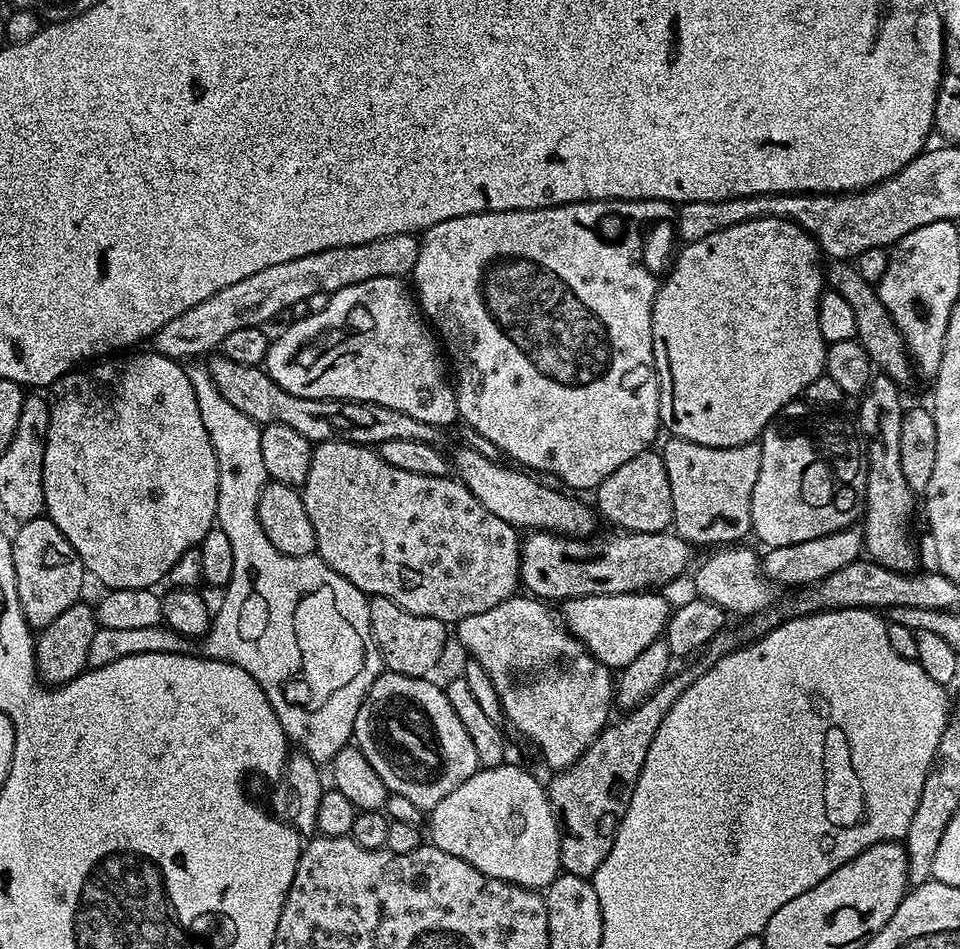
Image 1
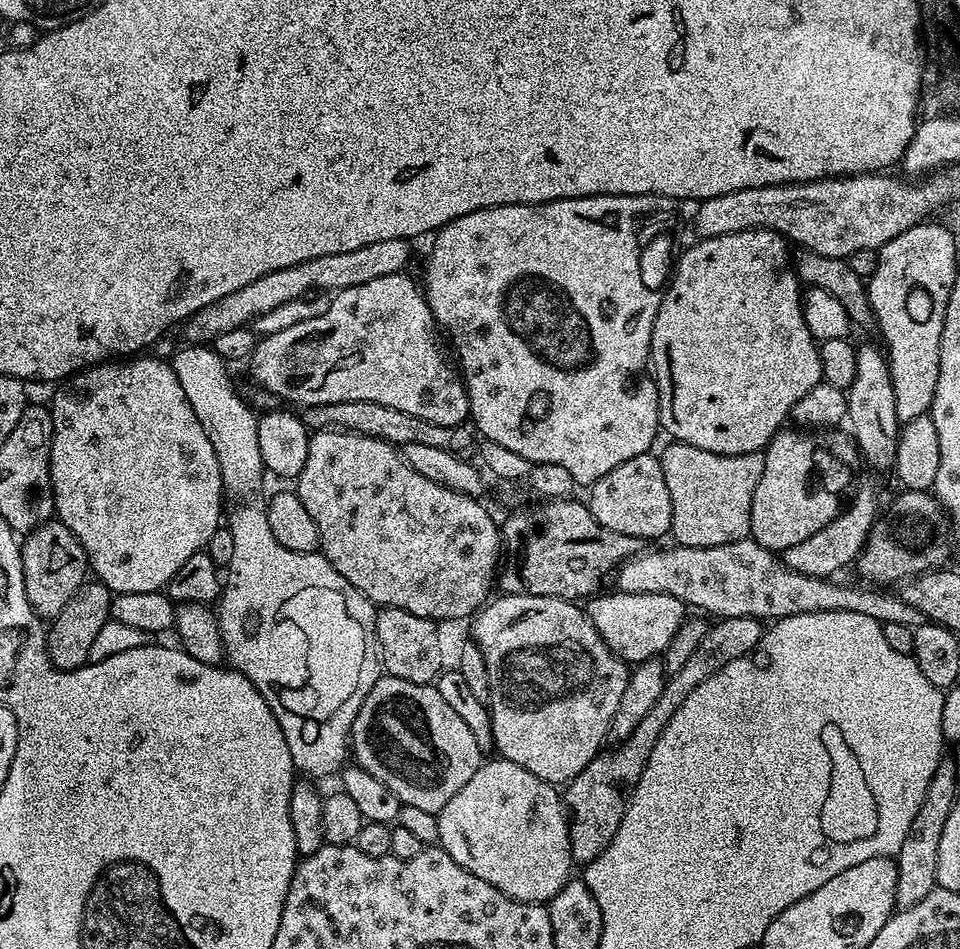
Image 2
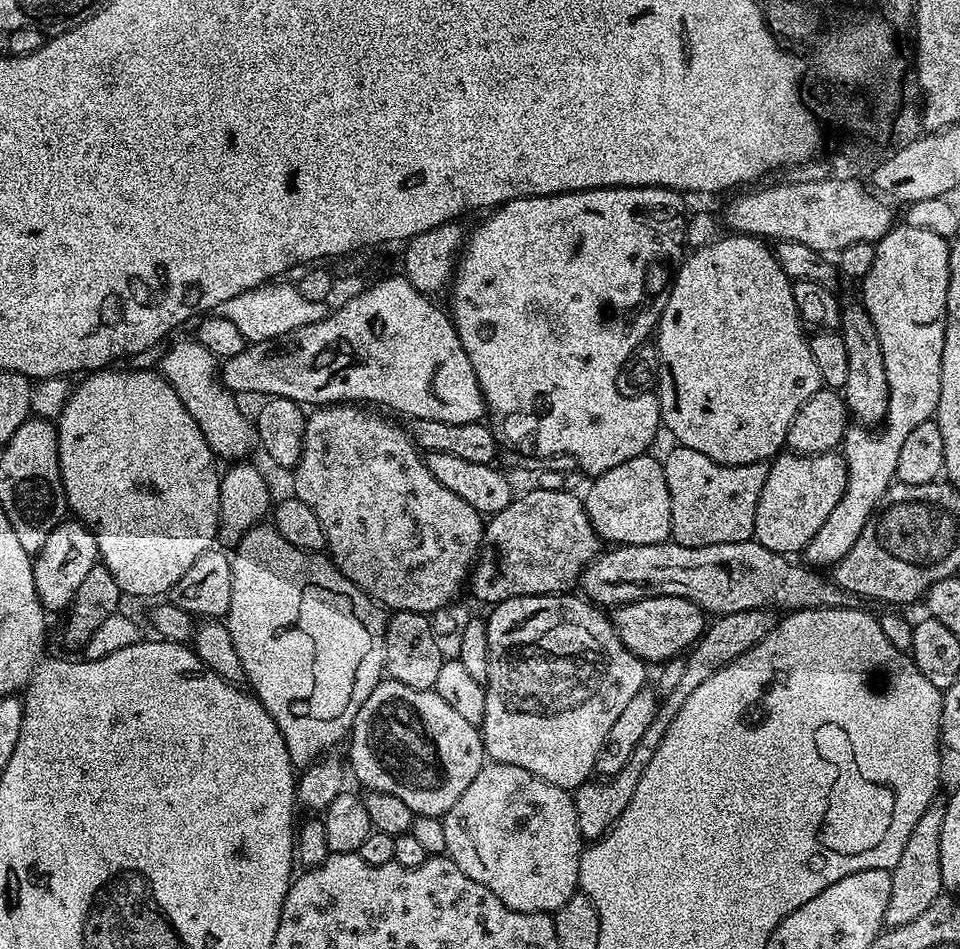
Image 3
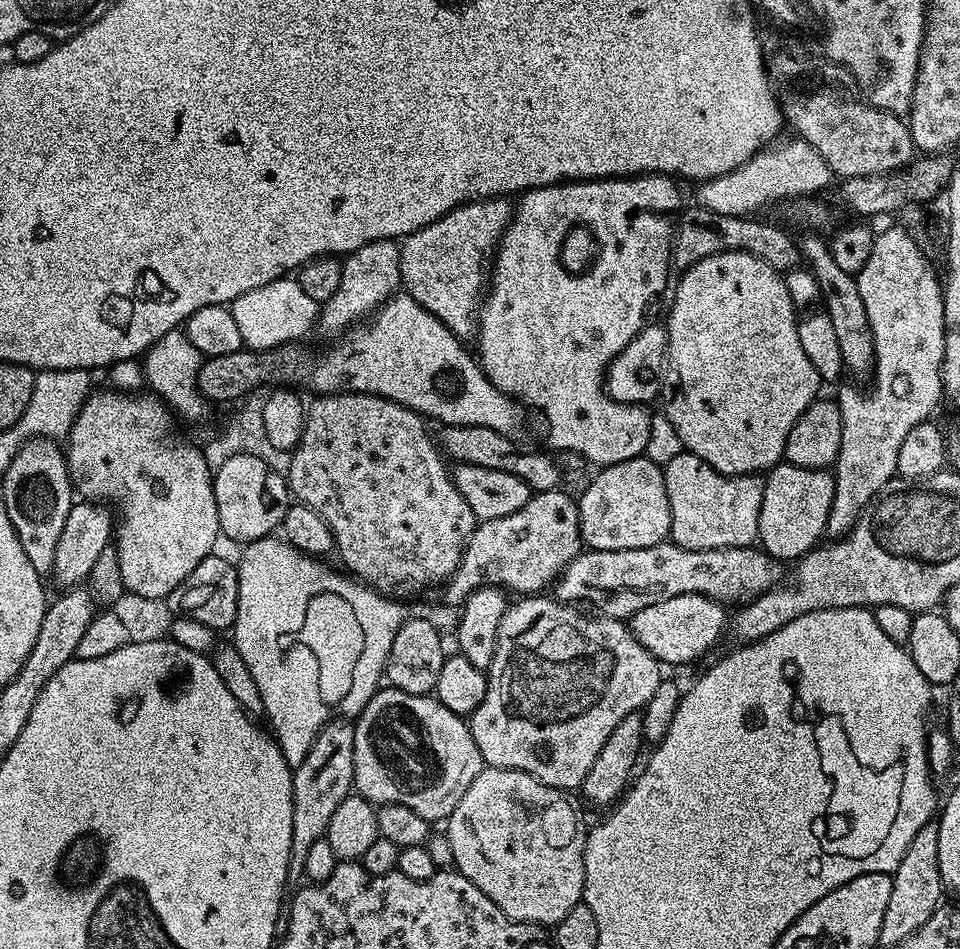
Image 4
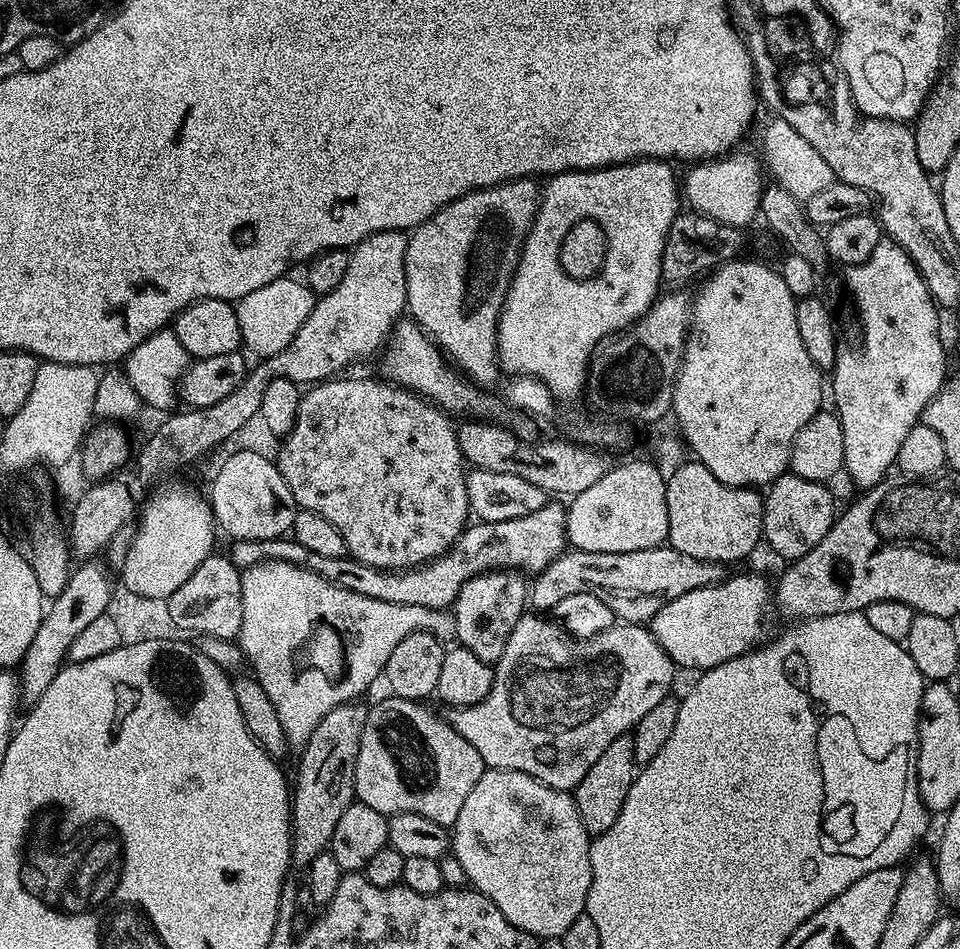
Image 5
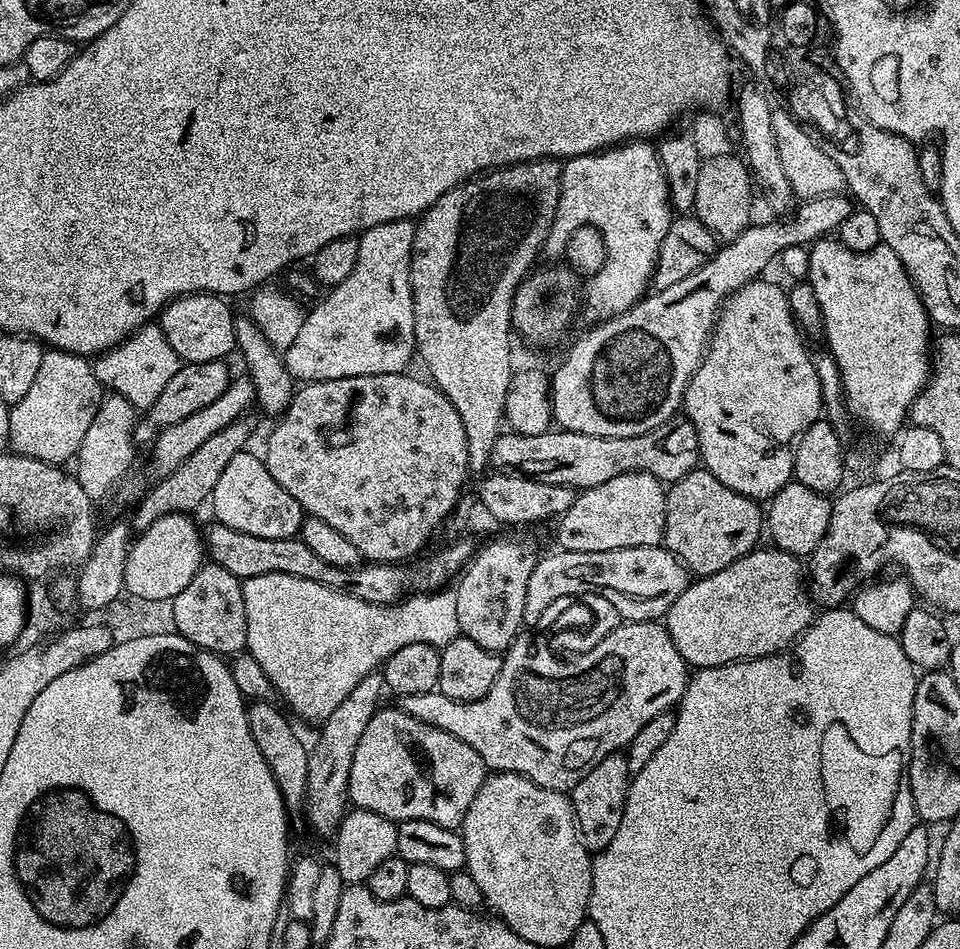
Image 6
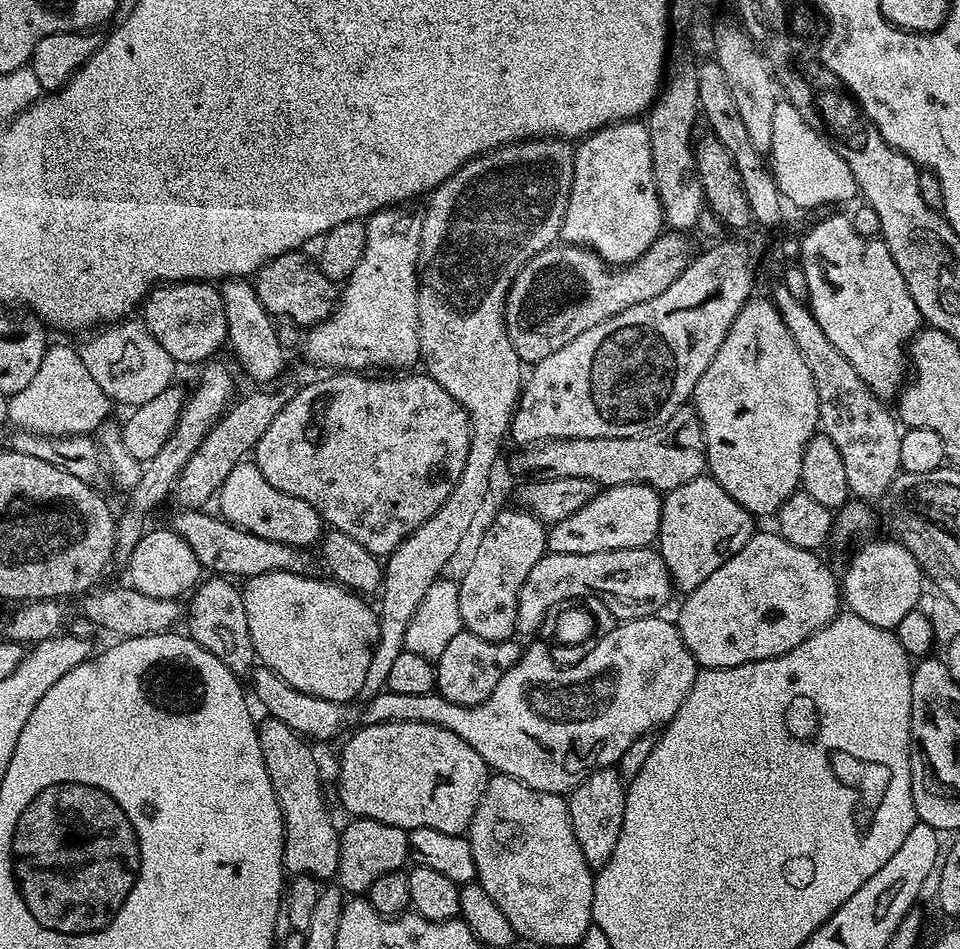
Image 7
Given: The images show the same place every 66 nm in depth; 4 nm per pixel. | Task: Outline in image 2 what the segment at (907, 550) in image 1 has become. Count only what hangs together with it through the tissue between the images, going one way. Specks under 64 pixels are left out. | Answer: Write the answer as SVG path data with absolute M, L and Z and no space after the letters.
M879 343L856 344L854 382L846 390L848 397L847 423L852 423L850 435L860 449L861 457L872 468L895 469L896 447L900 437L901 421L894 398L894 382L885 349Z

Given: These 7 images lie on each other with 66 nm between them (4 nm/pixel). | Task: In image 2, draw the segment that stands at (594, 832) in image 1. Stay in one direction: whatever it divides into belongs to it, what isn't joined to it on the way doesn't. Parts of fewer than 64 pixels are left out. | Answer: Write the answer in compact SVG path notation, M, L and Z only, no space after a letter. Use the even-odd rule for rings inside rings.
M729 616L709 623L701 642L695 647L694 654L686 661L686 666L677 673L669 675L664 682L662 698L654 702L654 710L634 726L634 732L627 740L617 743L616 748L609 747L593 758L575 778L568 781L562 792L562 799L566 805L567 815L570 817L568 833L572 843L572 858L577 865L589 864L618 834L618 826L628 809L628 800L636 788L638 778L642 778L642 770L646 770L646 762L650 762L650 750L654 750L654 742L658 742L658 734L674 718L674 710L710 678L710 674L717 672L726 662L734 662L734 658L748 656L756 649L758 642L766 631L765 625L753 616L730 618ZM609 751L609 752L608 752Z

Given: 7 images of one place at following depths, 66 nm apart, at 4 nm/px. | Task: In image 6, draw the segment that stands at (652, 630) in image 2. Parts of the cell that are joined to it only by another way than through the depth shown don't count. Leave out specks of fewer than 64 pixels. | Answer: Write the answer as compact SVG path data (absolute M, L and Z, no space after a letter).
M757 546L753 548L751 552L747 552L742 558L738 558L738 562L730 562L730 566L726 566L714 574L693 579L689 583L688 589L682 594L678 594L678 598L669 606L666 613L668 633L674 642L674 646L678 646L678 654L682 654L684 661L693 669L726 666L727 664L736 664L739 660L756 660L759 656L772 656L776 652L783 652L789 646L795 644L800 639L801 634L807 630L808 625L812 623L814 619L814 611L812 612L814 601L809 589L806 587L806 572L801 561L797 557L791 556L789 552L783 552L778 547L764 547Z

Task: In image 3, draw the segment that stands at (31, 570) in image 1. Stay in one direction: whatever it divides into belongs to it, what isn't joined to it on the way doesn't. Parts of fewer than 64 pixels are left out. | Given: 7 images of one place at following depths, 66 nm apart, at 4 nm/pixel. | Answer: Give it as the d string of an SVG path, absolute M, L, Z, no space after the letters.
M75 518L65 519L59 523L46 538L42 548L36 552L32 562L34 574L34 590L40 599L40 605L49 613L63 613L71 605L72 600L89 573L90 568L98 562L100 551L92 531Z

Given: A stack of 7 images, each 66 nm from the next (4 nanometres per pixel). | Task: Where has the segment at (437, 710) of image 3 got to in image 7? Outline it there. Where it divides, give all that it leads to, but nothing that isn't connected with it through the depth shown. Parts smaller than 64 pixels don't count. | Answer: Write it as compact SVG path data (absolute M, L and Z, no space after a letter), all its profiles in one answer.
M386 722L357 727L344 742L340 804L349 817L386 822L386 826L405 830L429 828L451 836L467 833L490 769L458 734L426 722Z

